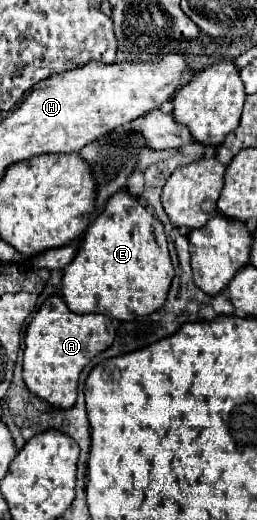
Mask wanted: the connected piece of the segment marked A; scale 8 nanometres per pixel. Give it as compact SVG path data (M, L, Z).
M60 296L48 298L34 314L24 334L22 376L30 392L46 400L54 408L72 408L76 402L76 386L82 368L114 340L112 318L104 314L76 314L68 310Z

